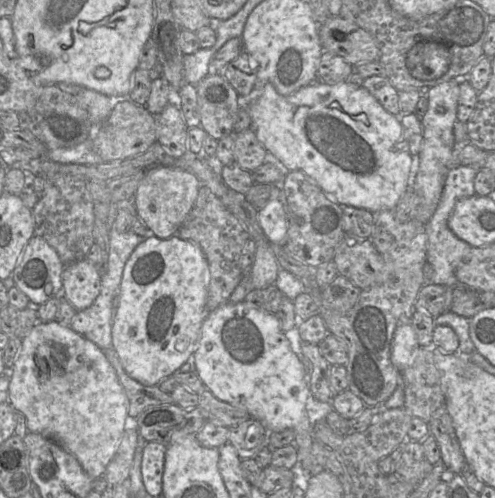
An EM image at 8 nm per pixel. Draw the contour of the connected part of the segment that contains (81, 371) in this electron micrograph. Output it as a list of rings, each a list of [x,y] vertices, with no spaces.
[[[56,320],[38,322],[22,340],[11,368],[8,402],[24,415],[29,432],[40,434],[60,445],[77,459],[92,479],[104,475],[128,428],[128,398],[103,350]]]

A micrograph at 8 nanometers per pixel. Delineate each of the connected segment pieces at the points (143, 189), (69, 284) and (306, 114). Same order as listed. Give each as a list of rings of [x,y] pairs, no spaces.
[[[154,166],[146,171],[134,195],[137,216],[154,236],[168,239],[178,233],[193,208],[201,186],[200,180],[180,166]]]
[[[88,259],[66,265],[62,274],[64,297],[79,312],[90,307],[101,291],[102,272]]]
[[[315,81],[285,96],[278,93],[273,84],[268,82],[263,88],[254,87],[249,95],[240,97],[241,107],[247,107],[252,120],[251,128],[264,148],[279,159],[289,172],[302,171],[319,186],[331,201],[342,206],[363,208],[376,213],[386,209],[394,209],[402,195],[409,188],[409,176],[413,167],[414,157],[404,148],[404,132],[400,116],[389,113],[366,88],[351,84],[348,81],[334,84]]]

